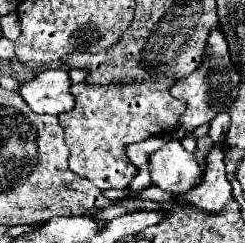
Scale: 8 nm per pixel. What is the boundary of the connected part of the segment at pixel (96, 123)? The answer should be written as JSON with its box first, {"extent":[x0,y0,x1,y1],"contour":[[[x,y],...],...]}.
{"extent":[58,79,184,189],"contour":[[[176,79],[170,81],[144,81],[142,85],[110,85],[110,87],[94,87],[86,83],[72,85],[72,97],[76,101],[74,109],[68,113],[60,113],[58,121],[64,127],[64,141],[70,149],[70,169],[78,175],[84,175],[88,181],[98,185],[100,189],[126,189],[132,181],[132,177],[138,173],[138,169],[130,163],[126,157],[124,145],[142,141],[150,135],[162,135],[170,133],[174,129],[176,117],[180,117],[180,111],[184,111],[184,103],[176,101],[168,89]]]}

